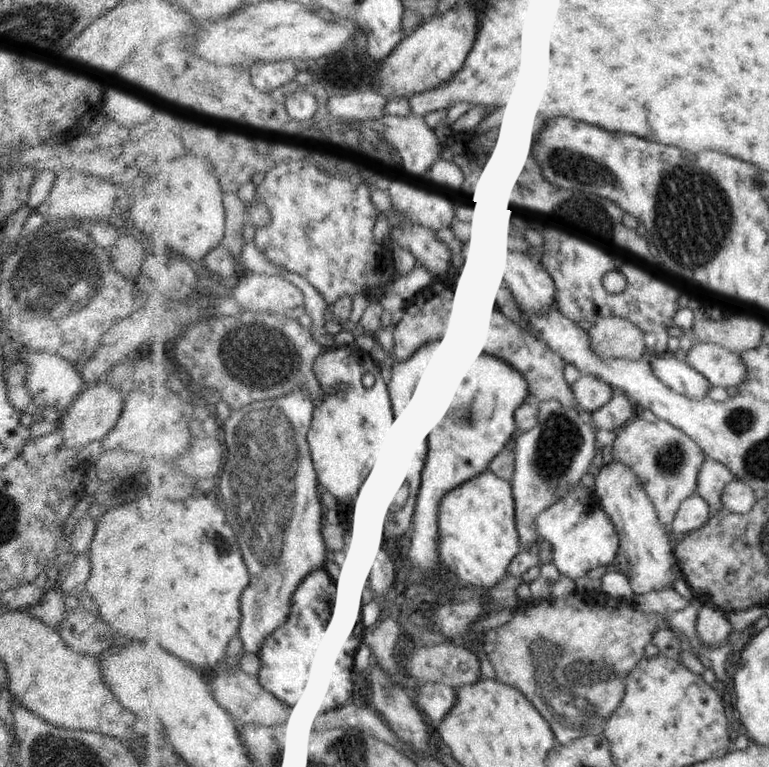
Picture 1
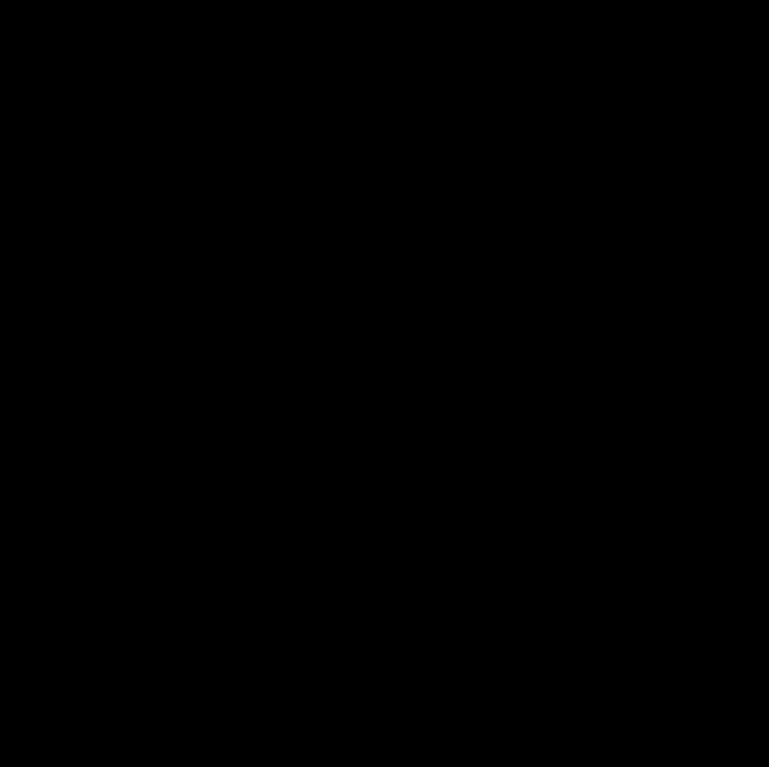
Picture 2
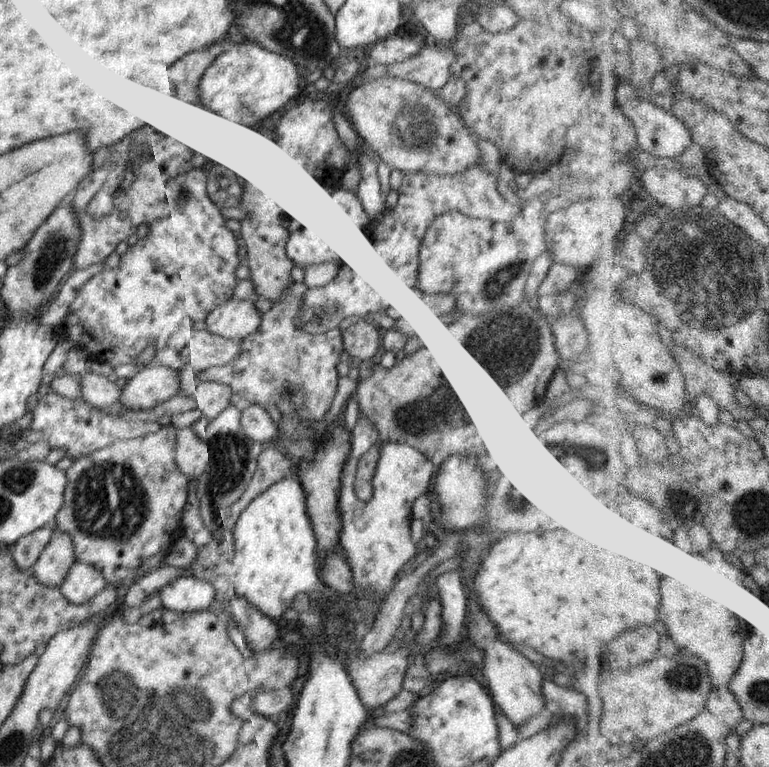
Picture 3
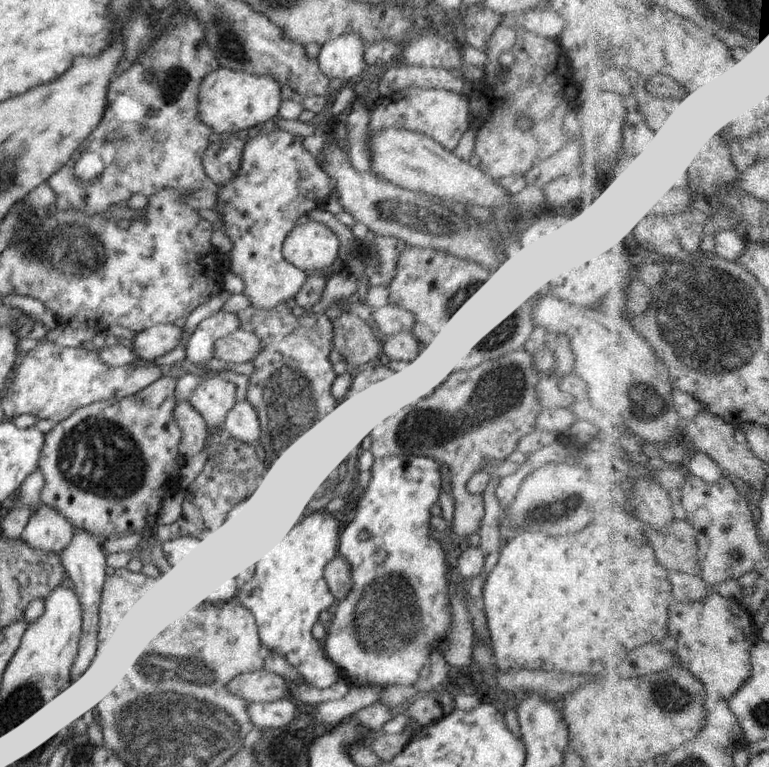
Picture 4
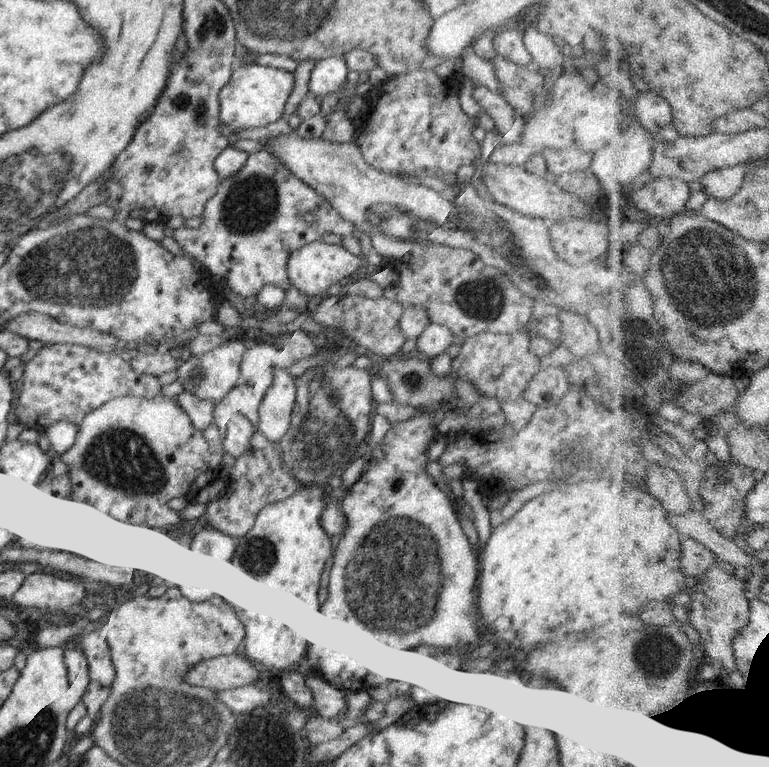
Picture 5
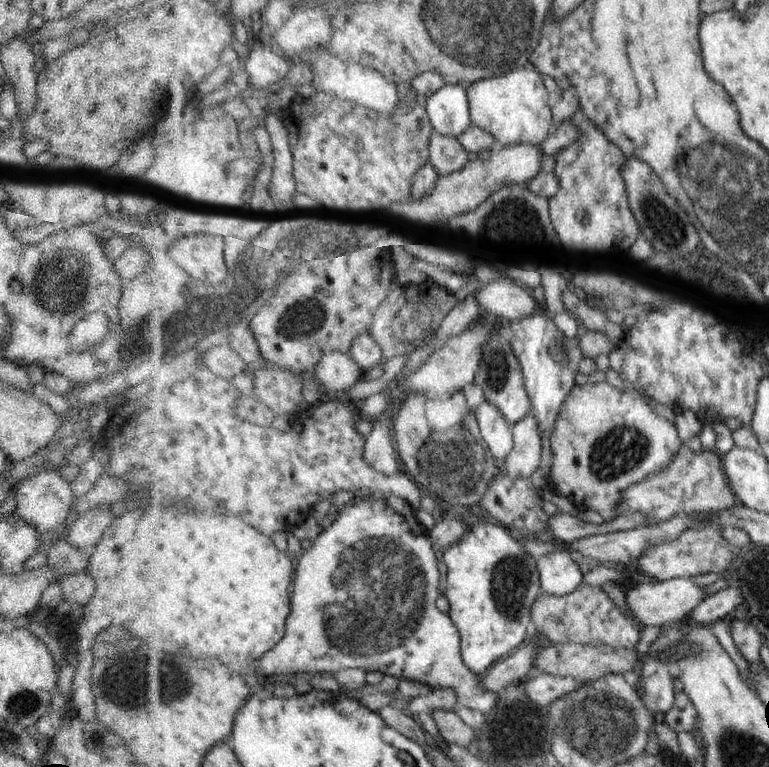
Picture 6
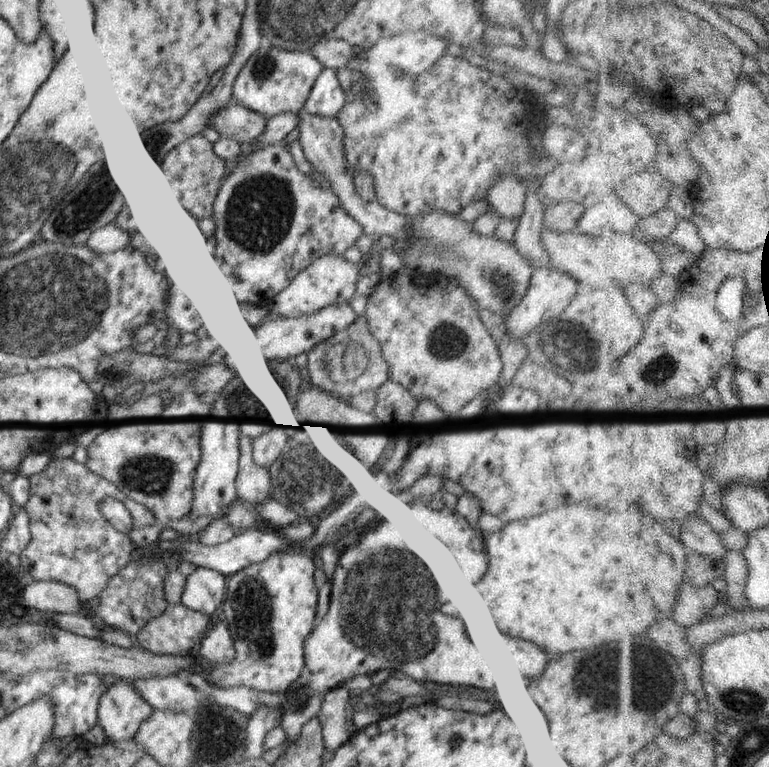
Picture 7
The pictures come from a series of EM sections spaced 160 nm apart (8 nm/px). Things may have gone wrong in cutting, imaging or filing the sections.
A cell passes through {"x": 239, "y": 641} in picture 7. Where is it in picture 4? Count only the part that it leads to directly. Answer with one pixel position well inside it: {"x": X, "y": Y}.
{"x": 288, "y": 593}

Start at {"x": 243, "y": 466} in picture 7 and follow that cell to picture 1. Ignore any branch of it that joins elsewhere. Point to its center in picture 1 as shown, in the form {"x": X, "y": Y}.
{"x": 613, "y": 415}

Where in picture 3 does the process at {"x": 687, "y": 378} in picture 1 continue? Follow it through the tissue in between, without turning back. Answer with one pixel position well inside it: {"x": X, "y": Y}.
{"x": 151, "y": 387}

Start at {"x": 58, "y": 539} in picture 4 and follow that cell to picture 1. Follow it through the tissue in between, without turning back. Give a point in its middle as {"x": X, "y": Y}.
{"x": 712, "y": 479}

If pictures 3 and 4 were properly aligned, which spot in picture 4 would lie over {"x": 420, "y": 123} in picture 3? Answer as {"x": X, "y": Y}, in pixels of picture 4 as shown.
{"x": 404, "y": 146}

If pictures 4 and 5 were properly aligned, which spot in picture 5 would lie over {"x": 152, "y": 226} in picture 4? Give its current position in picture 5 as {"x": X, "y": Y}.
{"x": 162, "y": 240}

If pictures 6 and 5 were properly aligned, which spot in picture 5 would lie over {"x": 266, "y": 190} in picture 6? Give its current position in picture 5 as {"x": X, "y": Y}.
{"x": 525, "y": 142}

